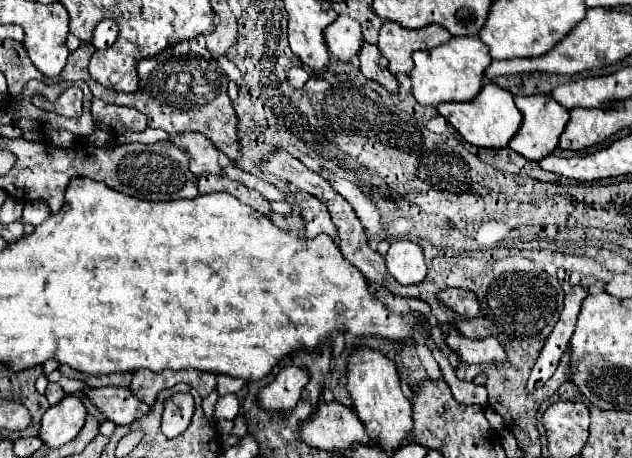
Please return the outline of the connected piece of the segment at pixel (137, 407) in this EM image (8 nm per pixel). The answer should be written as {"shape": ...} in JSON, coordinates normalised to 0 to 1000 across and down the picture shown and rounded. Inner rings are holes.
{"shape":[[[201,845],[134,849],[134,858],[166,902],[166,910],[185,928],[204,928],[239,897],[239,889],[220,876]]]}

